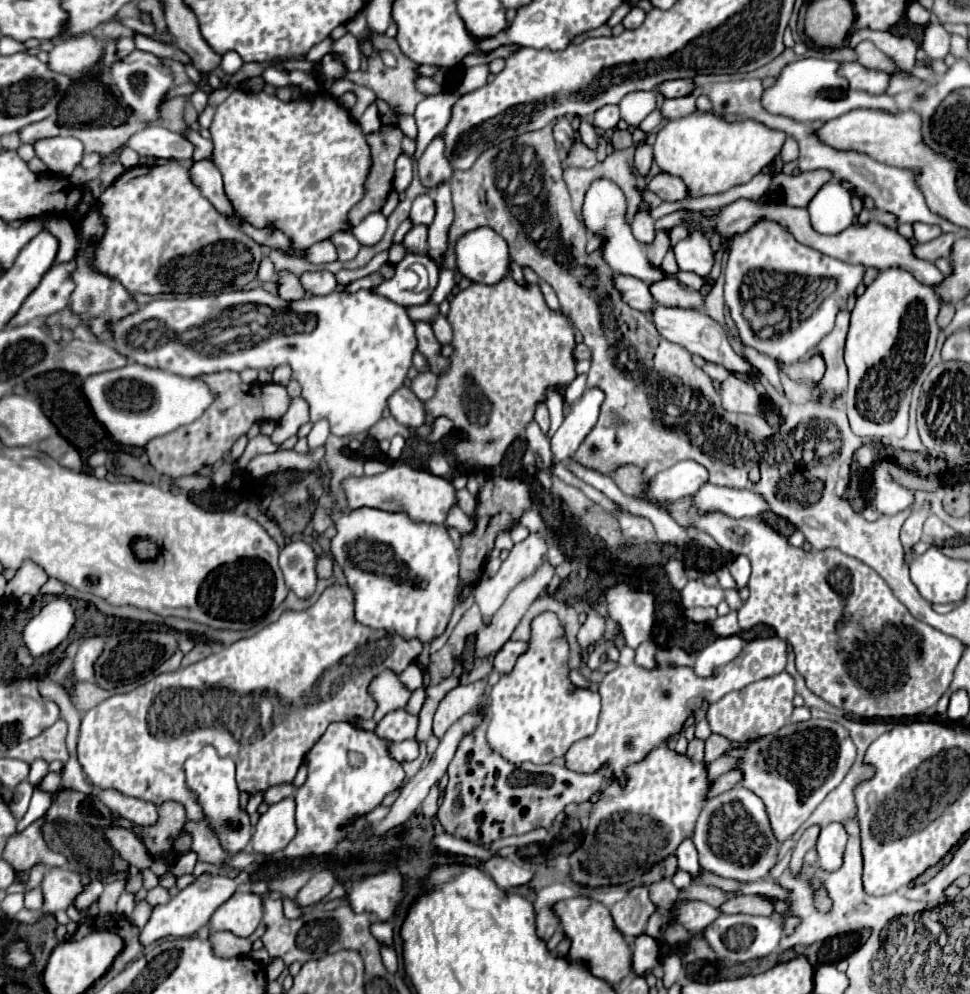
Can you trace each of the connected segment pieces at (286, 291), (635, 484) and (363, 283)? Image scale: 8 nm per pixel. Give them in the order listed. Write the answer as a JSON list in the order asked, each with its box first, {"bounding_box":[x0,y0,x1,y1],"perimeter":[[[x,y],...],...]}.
[{"bounding_box":[276,270,306,302],"perimeter":[[[288,270],[278,272],[278,276],[276,276],[276,286],[278,286],[280,298],[284,298],[286,302],[288,302],[288,300],[296,300],[296,298],[300,298],[300,296],[306,294],[306,290],[304,290],[302,284],[300,284],[300,276],[294,274],[294,272],[288,272]]]},{"bounding_box":[614,466,644,496],"perimeter":[[[632,466],[618,468],[616,476],[614,476],[614,482],[628,496],[642,496],[644,480],[640,478],[640,472],[636,468],[632,468]]]},{"bounding_box":[345,273,384,293],"perimeter":[[[373,273],[366,277],[363,277],[361,279],[351,282],[347,286],[345,291],[348,293],[354,293],[360,289],[368,290],[371,288],[376,288],[376,286],[378,286],[378,284],[382,284],[382,282],[384,282],[384,278],[382,278],[382,276],[380,276],[380,274]]]}]

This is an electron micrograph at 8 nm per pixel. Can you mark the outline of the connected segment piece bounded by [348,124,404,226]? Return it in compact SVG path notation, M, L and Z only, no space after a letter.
M380 126L378 132L366 134L366 142L370 146L370 154L372 154L372 164L370 164L370 172L366 176L366 194L364 198L348 212L348 224L350 226L358 226L368 214L372 212L380 212L382 206L386 204L386 198L392 190L392 180L394 180L394 170L396 170L396 158L402 154L402 138L404 132L398 126Z

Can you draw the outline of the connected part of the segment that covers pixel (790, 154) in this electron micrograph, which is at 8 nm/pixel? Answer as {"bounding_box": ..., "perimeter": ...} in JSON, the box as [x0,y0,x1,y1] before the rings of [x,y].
{"bounding_box":[780,136,798,162],"perimeter":[[[788,136],[788,140],[784,142],[784,146],[780,150],[780,156],[782,156],[784,162],[790,162],[790,160],[798,158],[798,142],[796,142],[796,138]]]}

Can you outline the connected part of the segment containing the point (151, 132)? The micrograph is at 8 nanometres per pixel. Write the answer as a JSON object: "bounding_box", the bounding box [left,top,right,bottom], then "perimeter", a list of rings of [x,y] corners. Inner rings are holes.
{"bounding_box":[126,124,194,160],"perimeter":[[[156,124],[136,132],[126,142],[126,146],[136,150],[140,156],[154,156],[164,160],[192,160],[194,154],[194,144],[190,140]]]}

